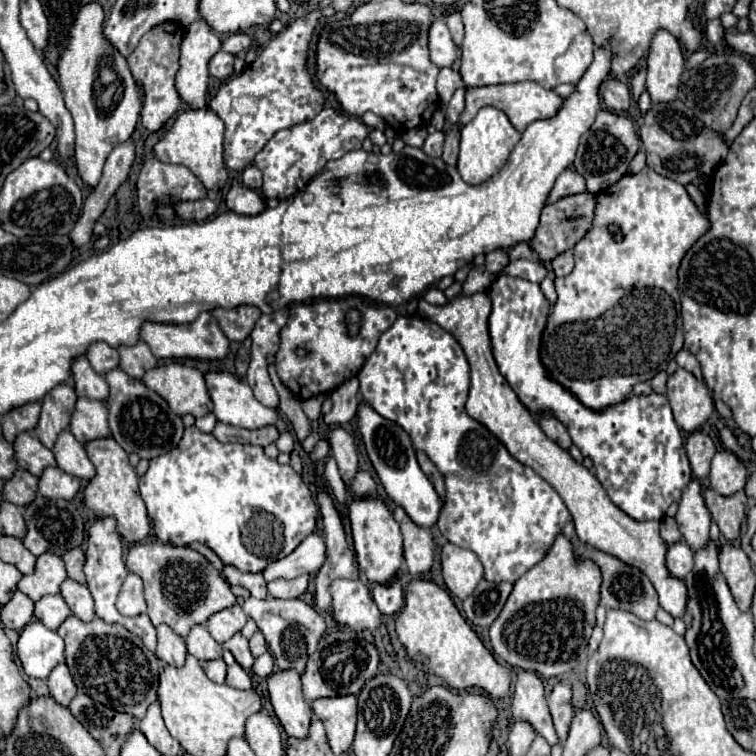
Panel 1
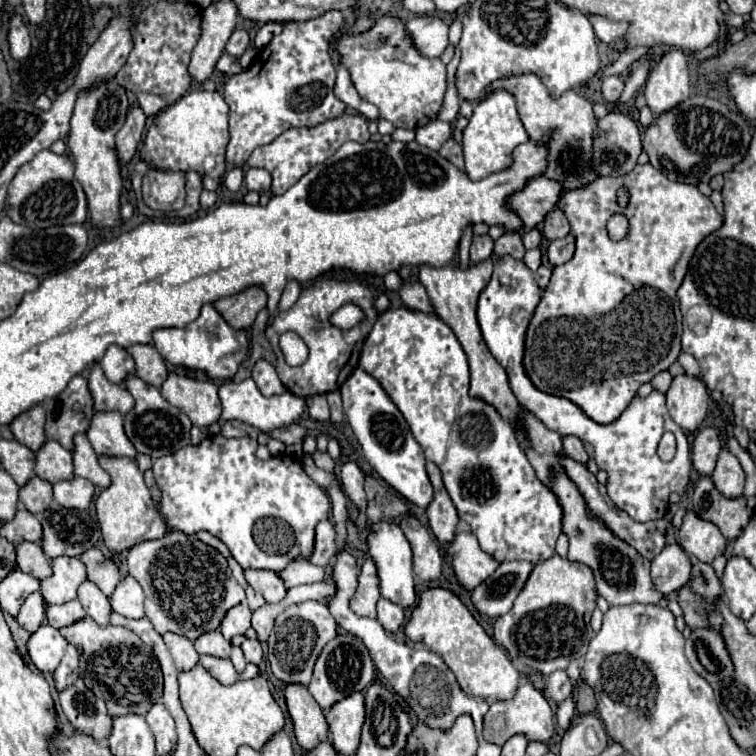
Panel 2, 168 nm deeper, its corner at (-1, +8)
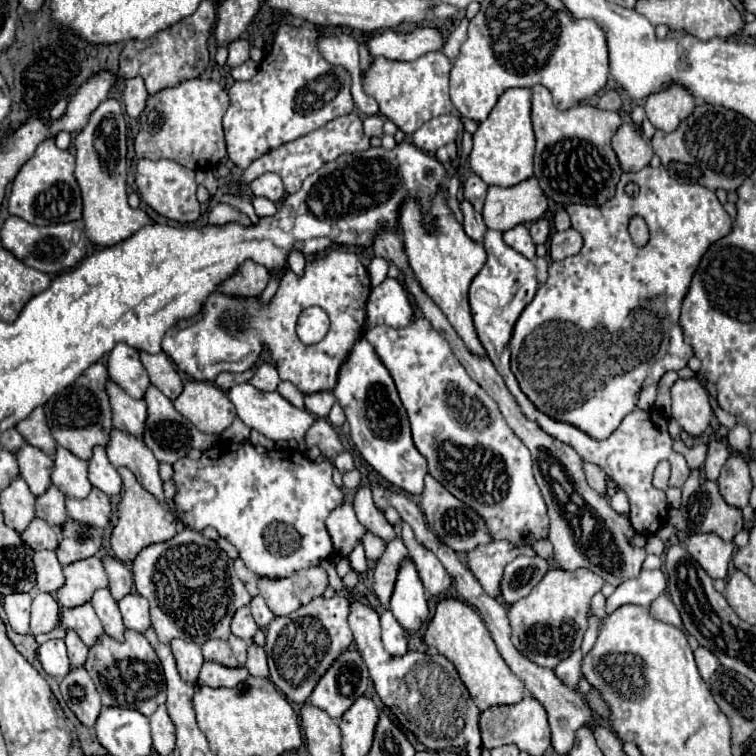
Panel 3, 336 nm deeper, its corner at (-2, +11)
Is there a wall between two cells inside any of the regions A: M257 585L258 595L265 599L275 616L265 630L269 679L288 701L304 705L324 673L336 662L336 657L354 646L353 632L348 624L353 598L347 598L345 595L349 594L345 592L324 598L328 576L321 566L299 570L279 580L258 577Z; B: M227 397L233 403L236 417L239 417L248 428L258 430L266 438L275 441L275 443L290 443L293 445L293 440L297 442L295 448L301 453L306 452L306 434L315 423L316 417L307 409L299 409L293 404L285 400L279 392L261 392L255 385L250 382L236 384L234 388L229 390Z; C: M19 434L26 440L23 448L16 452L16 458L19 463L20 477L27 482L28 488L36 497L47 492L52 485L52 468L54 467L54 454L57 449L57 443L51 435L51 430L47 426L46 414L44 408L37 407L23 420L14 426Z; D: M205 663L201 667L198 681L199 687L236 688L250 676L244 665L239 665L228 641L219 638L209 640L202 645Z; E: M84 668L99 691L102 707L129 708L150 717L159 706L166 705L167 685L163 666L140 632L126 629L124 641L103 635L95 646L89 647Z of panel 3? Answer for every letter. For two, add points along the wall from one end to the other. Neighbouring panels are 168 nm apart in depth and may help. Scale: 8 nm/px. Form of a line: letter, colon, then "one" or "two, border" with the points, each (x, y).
A: two, border (322, 597), (315, 597), (290, 613), (275, 617)
B: one
C: two, border (26, 443), (28, 442), (38, 447), (53, 457)
D: two, border (205, 661), (216, 661), (228, 667), (240, 666)
E: one

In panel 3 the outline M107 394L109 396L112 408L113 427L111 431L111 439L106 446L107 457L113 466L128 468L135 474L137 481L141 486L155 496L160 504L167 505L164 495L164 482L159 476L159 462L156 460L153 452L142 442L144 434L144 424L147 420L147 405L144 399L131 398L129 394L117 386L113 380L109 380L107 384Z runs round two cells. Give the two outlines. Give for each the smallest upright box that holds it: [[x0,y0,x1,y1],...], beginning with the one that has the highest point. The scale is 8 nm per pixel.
[[107,379,147,439],[106,429,167,505]]

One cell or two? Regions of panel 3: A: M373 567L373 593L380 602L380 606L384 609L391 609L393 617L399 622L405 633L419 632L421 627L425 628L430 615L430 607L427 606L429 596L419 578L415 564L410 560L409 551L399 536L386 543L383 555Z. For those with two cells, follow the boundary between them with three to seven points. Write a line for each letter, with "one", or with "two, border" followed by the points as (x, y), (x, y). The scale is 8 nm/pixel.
A: two, border (409, 559), (398, 569), (391, 592), (389, 607)

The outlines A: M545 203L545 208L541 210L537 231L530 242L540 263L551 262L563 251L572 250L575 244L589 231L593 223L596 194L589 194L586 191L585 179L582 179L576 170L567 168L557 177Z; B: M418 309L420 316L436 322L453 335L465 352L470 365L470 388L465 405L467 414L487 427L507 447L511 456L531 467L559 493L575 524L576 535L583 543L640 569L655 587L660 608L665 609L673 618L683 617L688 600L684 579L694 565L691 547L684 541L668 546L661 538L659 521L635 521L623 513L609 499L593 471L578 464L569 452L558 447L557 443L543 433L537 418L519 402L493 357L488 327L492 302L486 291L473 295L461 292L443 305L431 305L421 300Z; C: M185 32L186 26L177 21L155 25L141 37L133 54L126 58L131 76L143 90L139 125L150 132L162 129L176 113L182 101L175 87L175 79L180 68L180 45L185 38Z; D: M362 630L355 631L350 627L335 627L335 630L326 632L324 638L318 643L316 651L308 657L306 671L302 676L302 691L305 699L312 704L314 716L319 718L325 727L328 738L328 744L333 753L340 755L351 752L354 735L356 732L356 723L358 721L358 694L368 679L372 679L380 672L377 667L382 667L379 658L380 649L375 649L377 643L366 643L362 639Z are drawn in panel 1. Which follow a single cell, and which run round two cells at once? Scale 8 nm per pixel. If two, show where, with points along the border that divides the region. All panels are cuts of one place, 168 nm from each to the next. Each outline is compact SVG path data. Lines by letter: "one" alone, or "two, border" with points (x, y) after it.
A: two, border (585, 191), (569, 194), (546, 204)
B: two, border (668, 546), (664, 557), (665, 569), (672, 576), (683, 580)
C: one
D: two, border (357, 696), (355, 694), (345, 694), (336, 697), (321, 697), (311, 703)

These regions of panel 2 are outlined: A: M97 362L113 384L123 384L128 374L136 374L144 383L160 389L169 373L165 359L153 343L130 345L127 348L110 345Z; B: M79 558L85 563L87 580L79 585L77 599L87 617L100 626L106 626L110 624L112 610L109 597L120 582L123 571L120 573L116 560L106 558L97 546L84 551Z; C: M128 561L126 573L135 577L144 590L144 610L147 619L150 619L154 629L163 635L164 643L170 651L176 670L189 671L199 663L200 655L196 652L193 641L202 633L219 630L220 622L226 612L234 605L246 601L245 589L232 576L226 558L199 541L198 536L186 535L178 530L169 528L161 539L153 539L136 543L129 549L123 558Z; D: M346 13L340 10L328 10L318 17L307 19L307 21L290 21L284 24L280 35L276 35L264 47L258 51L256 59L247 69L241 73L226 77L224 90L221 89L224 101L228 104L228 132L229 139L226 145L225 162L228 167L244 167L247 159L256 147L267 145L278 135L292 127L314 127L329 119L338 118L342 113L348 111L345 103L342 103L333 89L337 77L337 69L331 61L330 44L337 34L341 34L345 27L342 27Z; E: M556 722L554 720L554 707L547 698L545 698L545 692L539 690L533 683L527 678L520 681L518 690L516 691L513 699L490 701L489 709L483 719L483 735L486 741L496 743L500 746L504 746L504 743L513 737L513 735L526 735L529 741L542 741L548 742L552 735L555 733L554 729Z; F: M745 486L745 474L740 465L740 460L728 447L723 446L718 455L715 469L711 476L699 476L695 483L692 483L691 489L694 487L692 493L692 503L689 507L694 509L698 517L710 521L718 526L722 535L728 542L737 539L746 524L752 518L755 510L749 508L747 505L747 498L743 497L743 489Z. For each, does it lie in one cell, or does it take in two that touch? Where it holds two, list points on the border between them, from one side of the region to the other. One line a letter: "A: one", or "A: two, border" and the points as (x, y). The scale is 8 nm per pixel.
A: two, border (126, 348), (125, 350), (133, 360), (135, 373)
B: two, border (87, 580), (93, 582), (108, 597)
C: two, border (163, 636), (168, 631), (171, 631), (175, 634), (181, 634), (192, 641)
D: one
E: one
F: two, border (711, 476), (713, 484), (725, 496), (742, 496)

